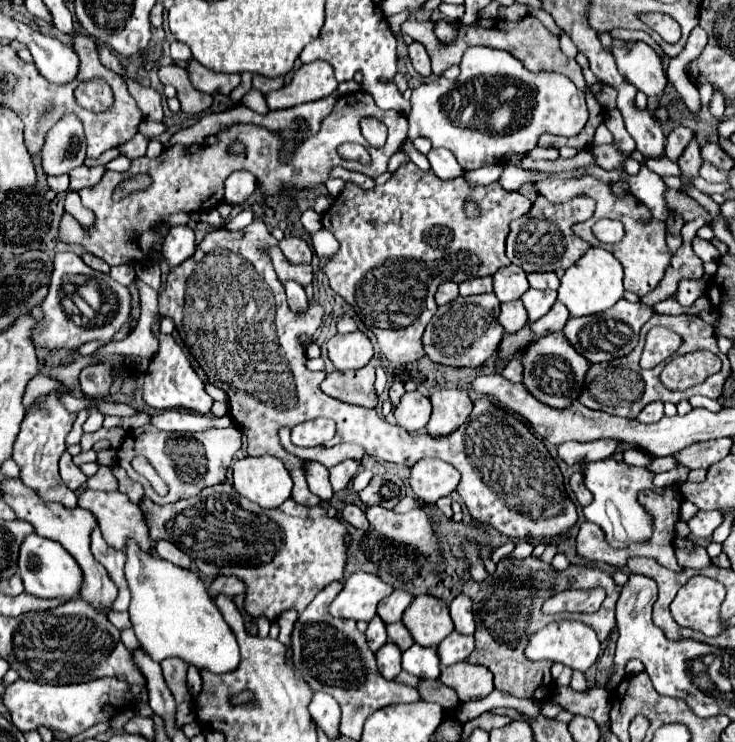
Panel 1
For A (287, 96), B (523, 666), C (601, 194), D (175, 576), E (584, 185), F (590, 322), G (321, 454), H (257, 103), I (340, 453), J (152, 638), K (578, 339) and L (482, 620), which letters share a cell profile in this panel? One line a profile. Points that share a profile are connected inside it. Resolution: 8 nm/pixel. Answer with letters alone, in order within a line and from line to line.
A
B L
C E
D J
F K
G I
H

